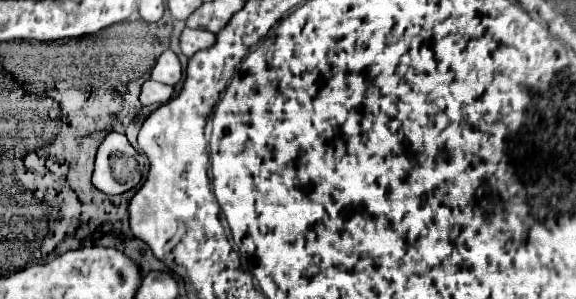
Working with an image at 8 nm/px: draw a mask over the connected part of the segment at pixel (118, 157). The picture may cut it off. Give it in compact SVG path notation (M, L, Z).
M108 133L98 147L92 183L106 195L118 195L142 181L146 156L138 153L122 133Z

